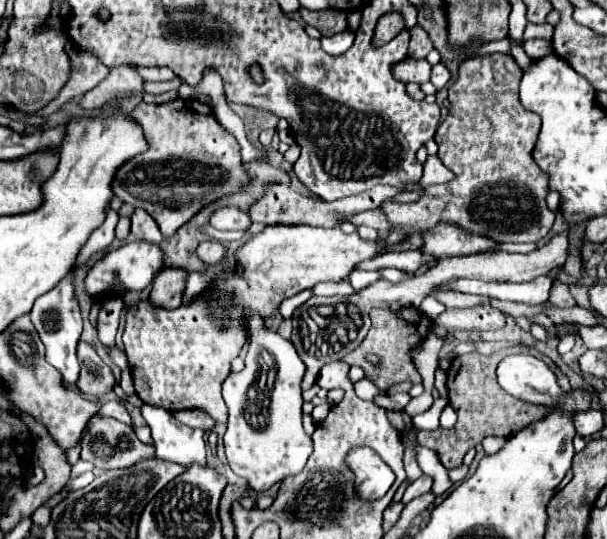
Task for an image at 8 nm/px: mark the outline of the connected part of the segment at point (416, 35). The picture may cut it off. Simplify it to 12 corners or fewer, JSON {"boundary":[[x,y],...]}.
{"boundary":[[420,26],[412,34],[410,58],[426,58],[434,48],[430,36]]}

